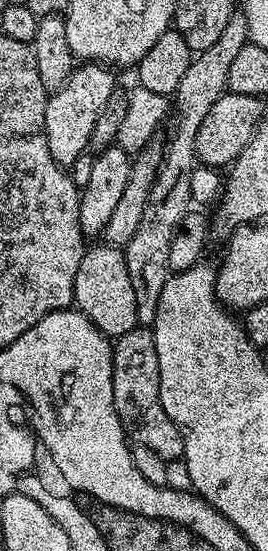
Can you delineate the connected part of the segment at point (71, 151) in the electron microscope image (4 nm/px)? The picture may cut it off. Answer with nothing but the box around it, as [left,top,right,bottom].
[45,64,115,167]

